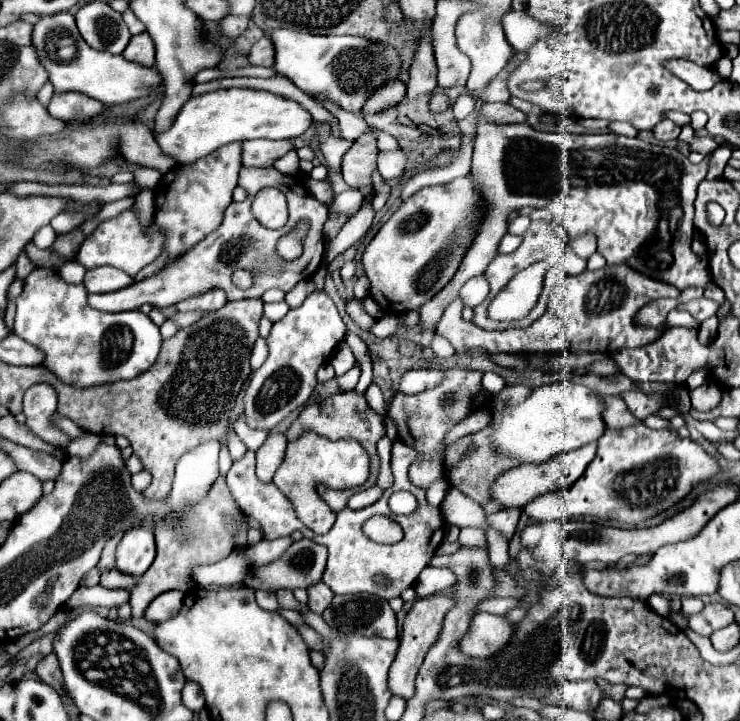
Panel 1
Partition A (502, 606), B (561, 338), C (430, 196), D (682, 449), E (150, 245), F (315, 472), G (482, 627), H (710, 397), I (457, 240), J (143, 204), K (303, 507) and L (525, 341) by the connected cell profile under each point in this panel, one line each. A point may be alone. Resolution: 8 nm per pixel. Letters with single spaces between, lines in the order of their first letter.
A
B L
C I
D
E
F K
G
H
J

